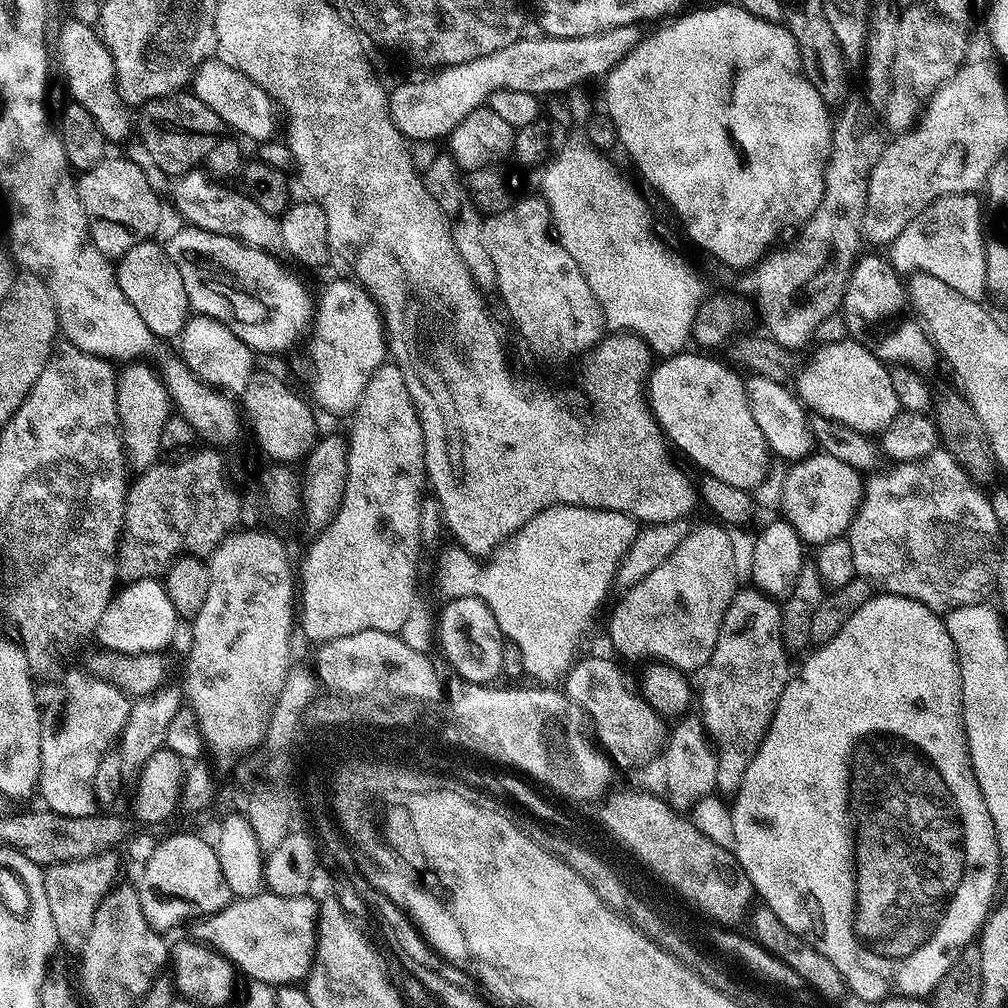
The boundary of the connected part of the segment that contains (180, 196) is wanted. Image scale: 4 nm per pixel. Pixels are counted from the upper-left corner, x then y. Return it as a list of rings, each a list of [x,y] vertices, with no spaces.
[[[193,170],[173,183],[176,185],[172,188],[172,200],[176,203],[181,218],[184,219],[181,221],[185,225],[201,228],[207,232],[233,236],[243,244],[260,248],[264,252],[279,253],[282,248],[279,219],[266,214],[266,210],[262,210],[262,206],[258,206],[258,202],[251,200],[243,191],[235,192],[234,189],[224,185],[227,183],[215,184],[211,179],[216,181],[207,171]]]

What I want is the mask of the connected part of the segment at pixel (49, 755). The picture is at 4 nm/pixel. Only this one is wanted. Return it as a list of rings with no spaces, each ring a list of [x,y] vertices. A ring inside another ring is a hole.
[[[68,672],[64,689],[40,717],[42,750],[38,796],[45,800],[47,811],[63,816],[91,816],[97,811],[90,787],[94,774],[114,741],[128,724],[133,701],[119,683],[111,684],[88,672]]]

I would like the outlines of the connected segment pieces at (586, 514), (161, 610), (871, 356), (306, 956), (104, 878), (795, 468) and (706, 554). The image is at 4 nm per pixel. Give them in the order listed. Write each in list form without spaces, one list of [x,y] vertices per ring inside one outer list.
[[[556,504],[530,518],[507,544],[496,549],[487,563],[469,556],[459,546],[446,549],[440,560],[440,588],[448,598],[476,596],[486,602],[490,614],[494,614],[494,622],[498,622],[501,636],[522,654],[525,677],[533,676],[537,685],[552,686],[563,681],[581,655],[580,639],[591,626],[600,603],[607,598],[637,531],[637,521],[621,512]]]
[[[159,579],[133,580],[113,595],[96,627],[95,639],[104,648],[120,652],[121,657],[163,653],[164,647],[176,636],[178,617],[174,602],[168,597]]]
[[[851,338],[821,343],[816,349],[816,360],[810,360],[794,381],[794,391],[805,409],[867,434],[889,428],[902,409],[885,361],[867,343]]]
[[[261,890],[256,896],[246,896],[243,898],[233,899],[231,904],[227,904],[224,909],[220,912],[213,912],[211,916],[206,916],[197,919],[195,923],[191,925],[191,935],[195,937],[199,943],[212,948],[215,952],[221,952],[229,962],[232,963],[241,973],[244,972],[249,977],[249,981],[257,984],[271,984],[273,986],[279,986],[282,984],[294,984],[303,981],[310,969],[312,969],[312,955],[316,952],[316,913],[318,911],[317,901],[311,895],[307,896],[295,896],[294,898],[286,898],[285,896],[279,896],[273,892],[267,890]]]
[[[104,852],[94,858],[86,858],[78,862],[66,862],[65,864],[47,865],[44,881],[46,882],[46,902],[50,902],[50,914],[54,917],[52,923],[56,927],[56,934],[61,945],[68,948],[80,950],[86,942],[87,935],[90,934],[91,927],[94,926],[95,911],[99,904],[114,885],[117,883],[116,860],[112,852]]]
[[[817,451],[791,465],[785,478],[782,512],[808,546],[839,540],[847,533],[864,501],[865,477],[854,466]]]
[[[708,524],[702,528],[695,527],[684,539],[682,546],[657,566],[650,570],[642,582],[631,585],[628,592],[612,608],[612,617],[608,620],[608,640],[620,656],[628,660],[644,660],[653,656],[653,661],[668,665],[679,672],[692,674],[692,671],[703,670],[714,654],[718,642],[718,630],[722,618],[730,606],[732,596],[738,591],[736,584],[736,552],[732,549],[732,540],[728,537],[727,527]]]

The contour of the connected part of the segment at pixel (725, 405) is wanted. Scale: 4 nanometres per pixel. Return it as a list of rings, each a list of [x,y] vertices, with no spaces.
[[[685,350],[676,353],[675,356],[669,356],[659,361],[660,365],[653,367],[646,377],[646,401],[648,409],[652,412],[652,417],[660,424],[660,431],[664,433],[669,445],[673,449],[681,448],[694,463],[700,467],[701,473],[708,473],[714,478],[720,478],[722,482],[726,482],[729,486],[742,488],[745,490],[755,490],[764,478],[767,476],[768,467],[770,465],[770,453],[768,451],[768,443],[766,438],[762,438],[762,430],[758,430],[758,422],[754,422],[754,414],[750,414],[750,402],[746,398],[746,390],[744,389],[744,380],[732,368],[727,368],[720,360],[715,360],[715,355],[701,354],[696,350]]]

